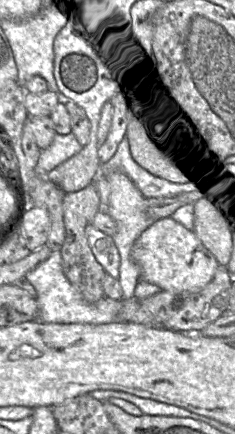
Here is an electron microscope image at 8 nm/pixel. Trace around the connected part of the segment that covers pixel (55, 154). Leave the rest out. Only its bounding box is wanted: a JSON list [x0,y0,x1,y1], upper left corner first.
[37,132,83,173]

